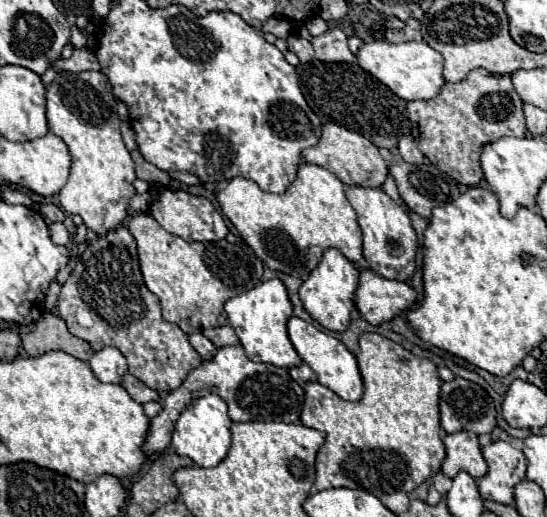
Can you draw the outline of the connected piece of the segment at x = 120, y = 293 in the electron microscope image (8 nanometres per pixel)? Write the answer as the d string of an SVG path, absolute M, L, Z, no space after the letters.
M126 225L98 237L86 247L72 275L62 285L56 307L72 335L88 341L94 351L108 345L118 347L128 359L132 375L158 393L170 393L202 363L202 357L188 343L188 335L162 317L158 297L144 285L136 249L136 241Z

